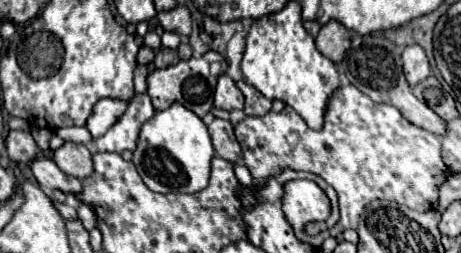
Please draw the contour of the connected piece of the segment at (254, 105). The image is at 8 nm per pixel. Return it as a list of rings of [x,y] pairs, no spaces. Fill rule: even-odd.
[[[240,79],[240,81],[236,81],[236,85],[238,85],[238,89],[244,93],[244,97],[246,97],[246,105],[244,105],[244,113],[246,115],[266,115],[268,111],[270,111],[270,107],[272,107],[272,101],[270,99],[266,99],[260,91],[256,91],[252,85],[248,85],[244,79]]]

